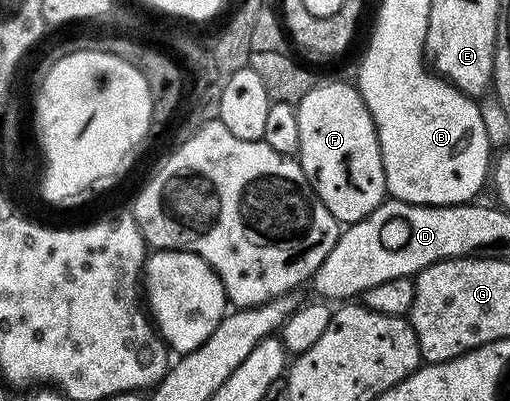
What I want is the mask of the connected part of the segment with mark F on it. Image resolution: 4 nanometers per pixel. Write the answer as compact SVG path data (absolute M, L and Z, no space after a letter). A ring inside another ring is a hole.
M323 82L295 106L301 140L297 161L313 192L341 224L359 222L388 197L375 125L358 89L347 82Z

